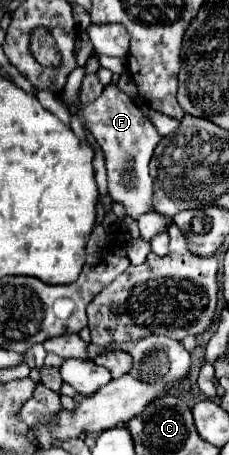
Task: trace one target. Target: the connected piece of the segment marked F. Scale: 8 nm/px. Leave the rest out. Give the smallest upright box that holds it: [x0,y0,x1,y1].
[79,82,161,220]

